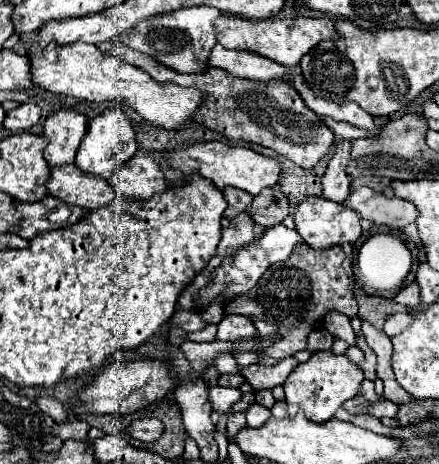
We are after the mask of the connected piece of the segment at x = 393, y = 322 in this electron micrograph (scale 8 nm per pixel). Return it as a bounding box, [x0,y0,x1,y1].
[383,311,411,337]

